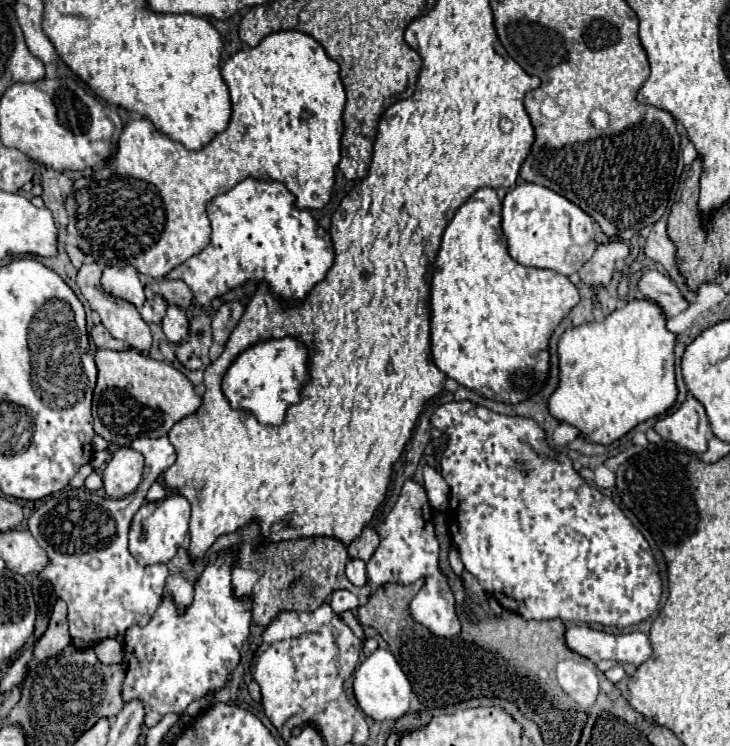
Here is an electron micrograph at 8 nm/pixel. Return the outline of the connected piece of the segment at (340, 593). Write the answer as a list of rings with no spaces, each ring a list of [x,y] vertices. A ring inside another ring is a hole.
[[[336,590],[330,596],[330,606],[336,614],[342,614],[346,610],[356,610],[358,608],[358,598],[350,590]]]

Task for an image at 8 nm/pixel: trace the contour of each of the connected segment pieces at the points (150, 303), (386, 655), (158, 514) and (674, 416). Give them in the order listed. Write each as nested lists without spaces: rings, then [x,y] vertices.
[[[156,294],[156,296],[152,296],[152,298],[148,298],[144,302],[144,306],[140,308],[140,314],[142,314],[142,318],[146,322],[158,324],[164,318],[164,314],[166,314],[166,306],[168,306],[168,302],[162,296]]]
[[[378,648],[374,654],[370,654],[358,666],[358,670],[354,674],[354,694],[356,694],[356,702],[358,702],[360,710],[366,716],[370,716],[378,722],[384,722],[384,720],[398,720],[400,716],[404,716],[408,712],[412,686],[410,686],[408,678],[404,676],[400,664],[392,656],[392,652]]]
[[[172,494],[158,502],[142,504],[140,510],[134,514],[130,526],[130,552],[134,552],[136,560],[142,566],[170,562],[176,556],[180,544],[184,542],[184,536],[188,534],[188,522],[190,522],[190,502],[180,494]]]
[[[690,394],[676,412],[662,416],[654,424],[654,430],[664,440],[670,440],[682,448],[692,450],[692,452],[706,450],[708,434],[711,432],[704,406]]]

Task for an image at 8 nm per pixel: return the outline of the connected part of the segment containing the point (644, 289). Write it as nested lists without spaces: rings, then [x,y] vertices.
[[[650,270],[642,276],[638,282],[638,292],[660,304],[668,318],[674,318],[688,308],[688,300],[682,296],[678,286],[670,280],[670,276],[660,274],[658,270]]]

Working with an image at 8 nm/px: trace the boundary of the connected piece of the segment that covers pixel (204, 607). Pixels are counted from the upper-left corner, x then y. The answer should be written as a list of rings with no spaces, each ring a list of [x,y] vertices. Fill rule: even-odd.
[[[218,554],[194,584],[192,604],[180,612],[174,598],[164,596],[156,614],[146,626],[132,626],[124,636],[126,680],[122,686],[124,700],[140,698],[144,702],[148,728],[156,726],[164,714],[182,714],[186,706],[210,690],[222,690],[230,672],[240,662],[240,648],[250,636],[252,600],[236,596],[232,588],[232,568],[236,554]]]

